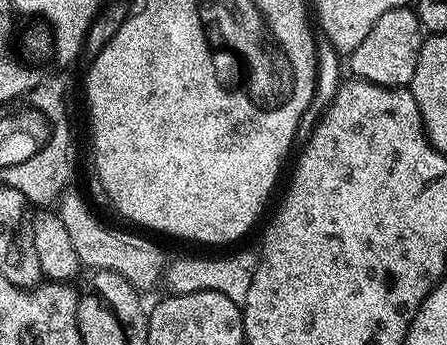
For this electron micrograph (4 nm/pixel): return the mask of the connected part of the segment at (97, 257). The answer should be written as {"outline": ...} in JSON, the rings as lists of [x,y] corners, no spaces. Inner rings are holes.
{"outline":[[[75,196],[72,200],[66,200],[64,199],[58,205],[57,214],[61,218],[61,222],[65,222],[65,230],[69,230],[69,238],[77,249],[77,258],[84,269],[120,275],[136,290],[151,288],[158,280],[160,282],[164,279],[163,252],[153,241],[138,236],[138,234],[143,235],[138,231],[135,231],[136,233],[122,232],[119,228],[110,228],[109,225],[102,224],[91,213],[92,205],[86,199],[83,201],[81,197]]]}

